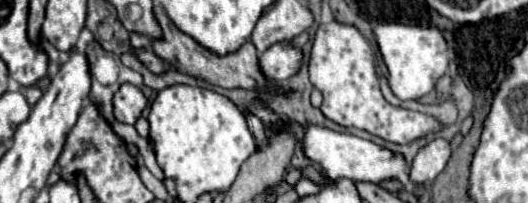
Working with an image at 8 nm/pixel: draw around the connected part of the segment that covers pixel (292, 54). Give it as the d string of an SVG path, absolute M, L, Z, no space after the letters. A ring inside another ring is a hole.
M287 41L277 43L269 47L261 57L259 57L259 67L261 73L269 83L285 81L291 75L295 75L301 67L301 49L291 47Z

